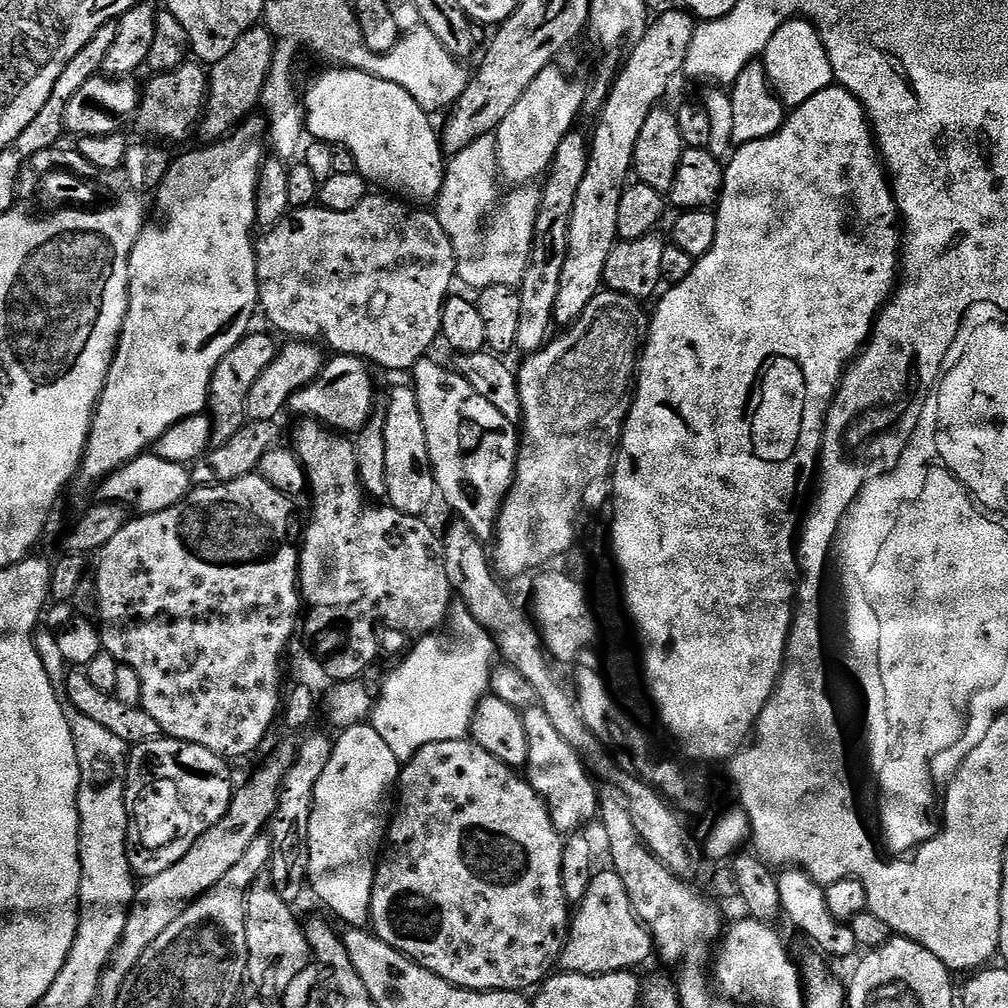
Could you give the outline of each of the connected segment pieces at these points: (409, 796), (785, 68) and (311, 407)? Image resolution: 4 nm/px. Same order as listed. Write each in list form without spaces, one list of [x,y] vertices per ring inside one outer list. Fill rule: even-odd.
[[[471,739],[451,740],[450,742],[438,742],[431,744],[425,748],[419,748],[413,755],[411,760],[407,761],[400,769],[400,778],[398,781],[398,796],[400,792],[400,805],[395,805],[394,815],[391,817],[388,834],[386,837],[387,848],[383,853],[382,859],[376,865],[376,877],[374,878],[374,890],[372,891],[372,910],[370,913],[370,924],[374,929],[374,934],[382,942],[386,942],[394,950],[398,950],[402,955],[414,960],[426,970],[430,970],[436,976],[441,976],[446,982],[457,984],[460,988],[469,988],[475,992],[524,992],[528,988],[535,989],[537,986],[544,984],[549,978],[550,973],[559,965],[560,955],[564,952],[564,944],[568,940],[570,931],[570,905],[564,897],[562,890],[562,850],[564,849],[565,837],[554,826],[554,822],[548,814],[548,806],[542,797],[538,795],[527,779],[520,780],[513,769],[507,768],[502,762],[498,762],[498,758],[494,758],[490,754],[486,754],[486,750],[482,750],[482,746],[478,746]]]
[[[793,18],[782,25],[770,40],[762,57],[762,67],[768,73],[768,83],[785,109],[791,110],[810,102],[814,94],[833,87],[834,73],[824,37],[811,20]]]
[[[333,355],[316,380],[293,393],[290,412],[292,410],[294,415],[300,416],[296,418],[315,420],[340,434],[359,433],[369,427],[372,399],[376,396],[371,370],[369,361],[359,356]]]

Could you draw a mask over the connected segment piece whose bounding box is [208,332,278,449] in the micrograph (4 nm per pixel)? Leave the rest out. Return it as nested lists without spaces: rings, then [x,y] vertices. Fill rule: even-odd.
[[[251,333],[244,341],[230,352],[217,366],[209,392],[210,413],[214,430],[209,445],[215,449],[223,447],[237,432],[247,425],[246,404],[251,388],[263,375],[265,369],[273,363],[278,353],[278,346],[264,334]]]

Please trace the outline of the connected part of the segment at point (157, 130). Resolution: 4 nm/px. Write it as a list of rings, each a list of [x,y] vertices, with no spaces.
[[[185,62],[174,72],[167,74],[156,74],[151,77],[153,80],[148,84],[148,96],[142,100],[142,116],[144,112],[144,128],[152,136],[157,136],[157,141],[168,142],[164,140],[173,140],[180,144],[195,128],[201,123],[202,117],[206,112],[206,101],[210,95],[210,76],[199,63]]]

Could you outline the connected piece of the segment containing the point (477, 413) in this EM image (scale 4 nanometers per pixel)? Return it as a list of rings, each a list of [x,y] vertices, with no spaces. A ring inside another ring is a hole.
[[[425,358],[416,363],[414,369],[414,387],[416,397],[420,400],[422,420],[426,426],[426,442],[430,450],[432,475],[436,478],[439,495],[457,512],[459,519],[481,542],[493,539],[496,523],[504,502],[512,490],[512,482],[516,479],[516,461],[518,459],[518,443],[516,444],[516,428],[511,424],[509,413],[495,408],[489,400],[482,398],[471,380],[467,380],[455,370],[443,368],[435,364],[432,358]]]

